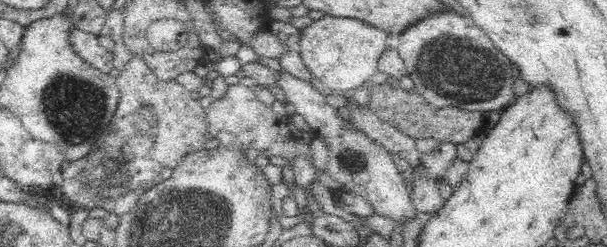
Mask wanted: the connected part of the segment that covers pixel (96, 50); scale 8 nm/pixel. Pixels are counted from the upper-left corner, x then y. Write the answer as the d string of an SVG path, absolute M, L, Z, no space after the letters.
M72 27L72 29L70 29L70 44L72 44L74 52L88 65L99 69L105 74L112 71L113 54L98 43L97 35Z

